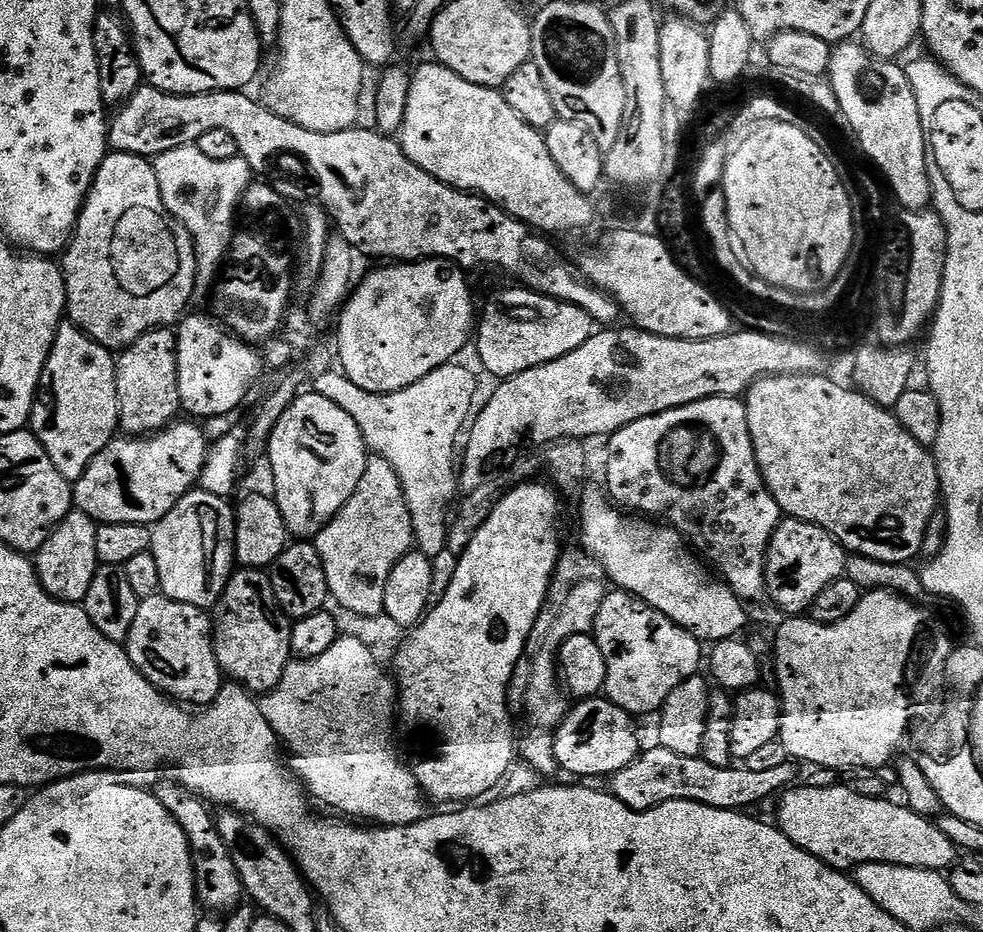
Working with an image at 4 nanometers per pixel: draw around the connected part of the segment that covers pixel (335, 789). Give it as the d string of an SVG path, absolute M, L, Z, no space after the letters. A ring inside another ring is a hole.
M341 635L339 638L336 639L334 642L334 646L330 646L330 650L326 650L326 654L318 654L314 658L310 658L309 660L303 659L303 658L296 658L289 663L289 666L286 671L282 674L282 678L278 682L278 686L274 686L274 690L272 692L265 692L263 695L259 697L258 703L260 706L260 709L262 710L262 714L266 718L266 722L270 722L270 726L273 728L273 730L276 732L276 735L280 737L283 747L285 749L288 748L290 751L293 752L294 755L297 756L298 759L301 760L300 768L298 767L299 773L301 774L301 777L305 780L305 783L311 788L313 788L314 791L317 792L318 795L324 796L324 800L328 804L333 804L336 808L341 808L344 812L349 812L352 816L369 816L370 819L372 819L372 822L383 822L385 825L391 826L394 824L413 824L414 822L418 822L419 820L425 819L426 812L424 812L424 800L426 801L426 793L423 788L420 787L419 781L416 780L416 773L413 771L411 767L408 768L406 765L403 764L402 761L400 761L400 752L398 749L396 749L396 744L394 741L392 741L392 720L394 724L394 717L397 715L398 712L398 685L393 679L393 677L390 675L389 669L388 672L383 663L381 661L376 660L374 654L368 647L362 643L361 640L358 638L354 638L353 636L346 636Z

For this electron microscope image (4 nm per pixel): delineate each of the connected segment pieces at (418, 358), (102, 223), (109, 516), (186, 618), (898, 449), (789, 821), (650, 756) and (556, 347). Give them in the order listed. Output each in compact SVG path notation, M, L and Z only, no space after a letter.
M432 257L426 260L398 262L395 264L383 265L384 268L376 267L371 269L367 276L361 279L357 286L351 291L348 299L345 301L338 322L338 332L334 337L336 347L336 356L341 369L350 381L354 382L358 388L366 390L368 393L392 394L401 391L406 387L414 384L417 380L426 376L430 371L453 361L455 356L466 344L471 341L472 333L476 324L476 313L474 314L474 304L472 302L472 292L466 278L467 273L460 265L453 263L451 260L438 259Z
M112 152L105 156L98 174L94 178L88 197L84 199L84 208L80 212L80 220L76 223L76 230L62 256L62 271L64 285L68 295L66 316L76 327L81 328L91 340L98 341L102 347L109 350L123 350L129 348L138 338L142 338L153 328L166 328L175 325L185 315L188 303L196 292L196 251L190 234L173 216L169 216L166 206L162 202L162 194L158 190L158 178L152 169L152 160L143 156L135 156L129 152Z
M173 422L167 428L135 438L113 438L74 484L74 504L97 525L157 524L186 493L197 487L207 462L210 440L196 422Z
M163 594L143 597L126 651L136 669L165 696L188 706L207 706L218 698L222 673L216 660L214 624L205 609L174 602Z
M801 374L798 376L762 376L746 393L746 414L750 422L750 438L754 442L754 454L758 458L760 472L764 475L770 494L778 502L781 513L794 520L805 520L825 528L835 536L849 553L869 556L878 562L907 564L915 561L915 556L924 548L924 539L928 536L928 527L932 524L932 515L942 500L940 475L936 469L935 455L925 445L920 444L898 422L895 411L874 403L863 392L847 383L839 384L836 380L827 380L824 374Z
M832 784L829 788L796 787L789 787L779 797L781 800L778 827L781 832L788 835L790 842L794 842L823 864L829 864L837 870L855 870L862 864L892 864L944 872L957 863L958 849L954 842L950 842L950 838L946 838L946 834L942 834L939 823L915 813L903 803L895 804L892 800L880 800L879 795L865 796L855 787L843 788L840 784Z
M667 746L659 747L645 747L635 760L631 760L622 770L613 772L610 777L612 795L635 812L645 812L647 808L671 800L693 800L715 808L744 810L747 804L756 804L767 796L775 797L781 790L787 789L796 774L795 763L792 762L776 766L773 770L755 772L747 766L732 768L711 764L700 756L687 756Z
M523 286L496 292L484 308L474 332L480 364L503 382L526 370L554 362L582 346L594 334L594 321L578 306L555 300Z

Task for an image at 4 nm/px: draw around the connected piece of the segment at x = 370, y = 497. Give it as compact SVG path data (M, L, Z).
M380 455L369 459L358 490L354 490L350 502L315 536L314 543L326 570L331 599L337 600L340 608L359 616L381 615L390 572L414 548L410 510L402 482L390 462Z

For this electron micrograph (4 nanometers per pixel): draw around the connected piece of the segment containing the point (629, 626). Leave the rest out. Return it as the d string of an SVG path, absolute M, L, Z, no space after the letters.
M612 590L605 595L594 635L606 658L603 695L636 718L647 712L659 713L674 686L702 668L701 641L631 592Z

